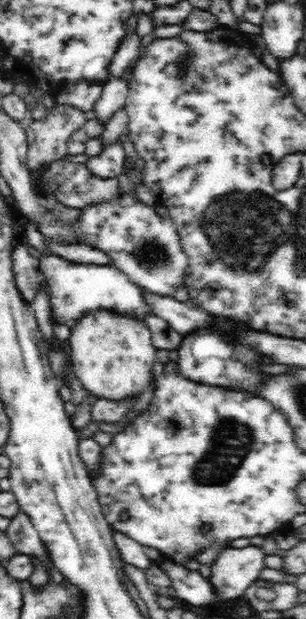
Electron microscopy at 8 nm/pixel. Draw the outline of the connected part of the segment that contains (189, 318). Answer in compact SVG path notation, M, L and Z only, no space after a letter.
M148 294L147 300L153 313L168 321L181 336L191 333L192 329L200 327L208 319L206 313L198 312L172 296Z

